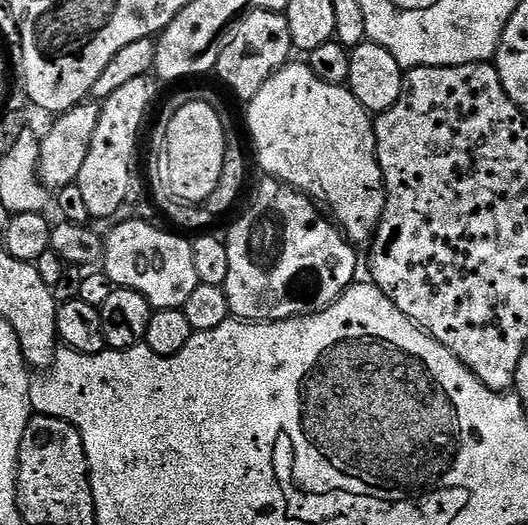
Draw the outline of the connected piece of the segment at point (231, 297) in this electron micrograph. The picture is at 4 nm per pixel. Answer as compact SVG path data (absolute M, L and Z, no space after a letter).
M271 177L261 180L248 212L226 235L230 273L226 273L223 288L228 298L228 310L241 321L275 321L299 315L316 315L334 305L334 301L338 301L341 293L357 278L357 248L345 239L344 232L307 195Z

